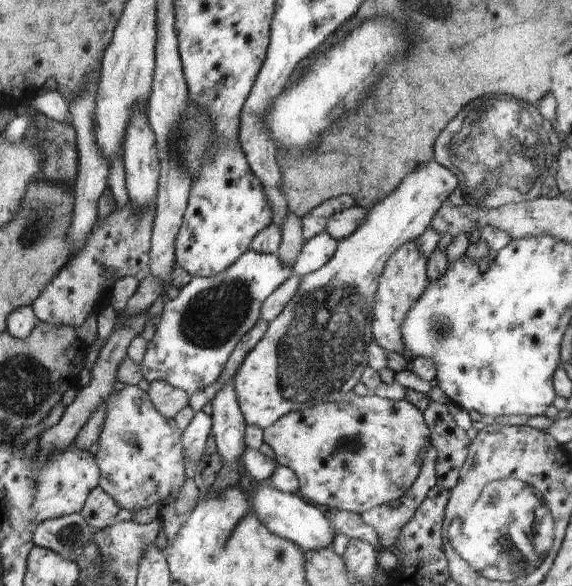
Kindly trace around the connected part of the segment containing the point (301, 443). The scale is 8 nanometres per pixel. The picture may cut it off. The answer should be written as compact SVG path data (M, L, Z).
M350 390L345 396L342 396L335 402L319 403L312 406L304 406L296 411L291 411L290 414L283 415L274 426L263 429L263 440L272 447L276 455L275 461L280 466L289 467L296 477L299 479L299 494L304 499L316 504L321 509L333 510L348 510L349 512L357 513L359 516L365 511L371 510L373 507L386 505L390 502L395 502L414 485L425 458L426 452L431 446L429 427L426 425L423 411L417 408L415 404L406 400L389 400L370 393L366 396L359 396L353 390Z

